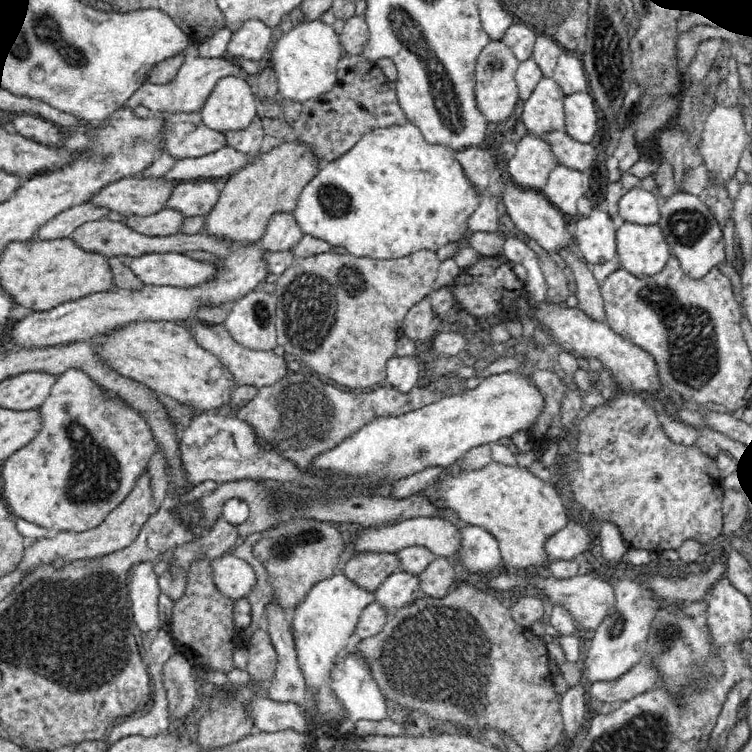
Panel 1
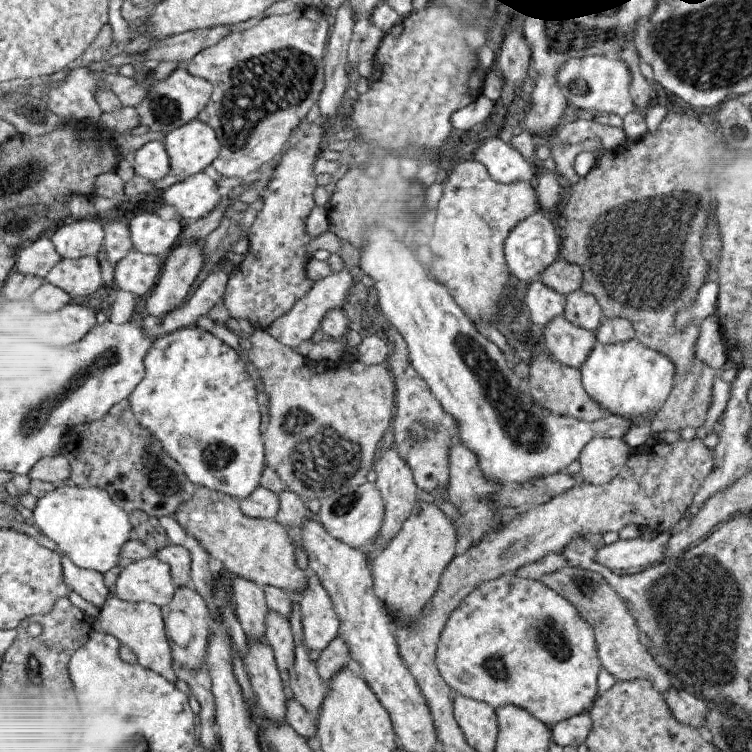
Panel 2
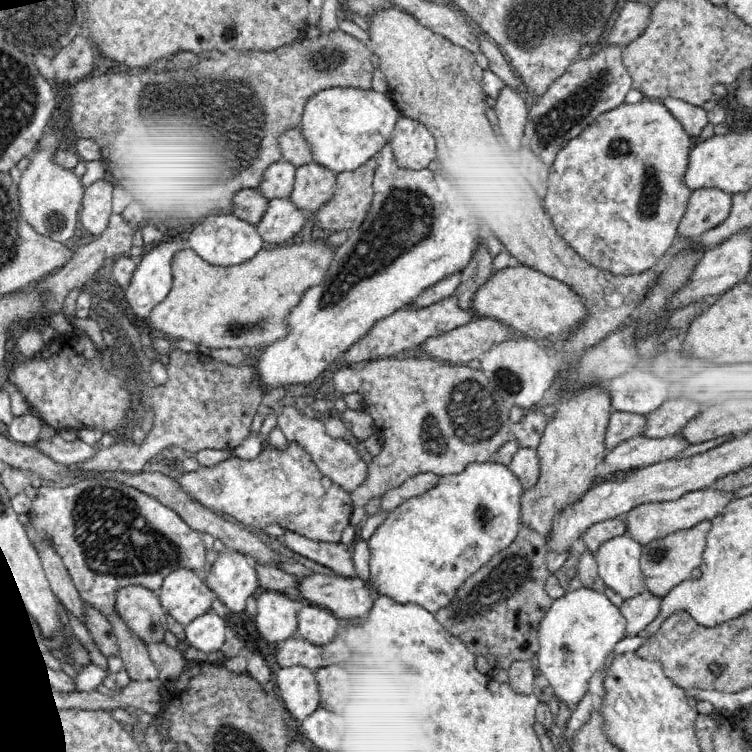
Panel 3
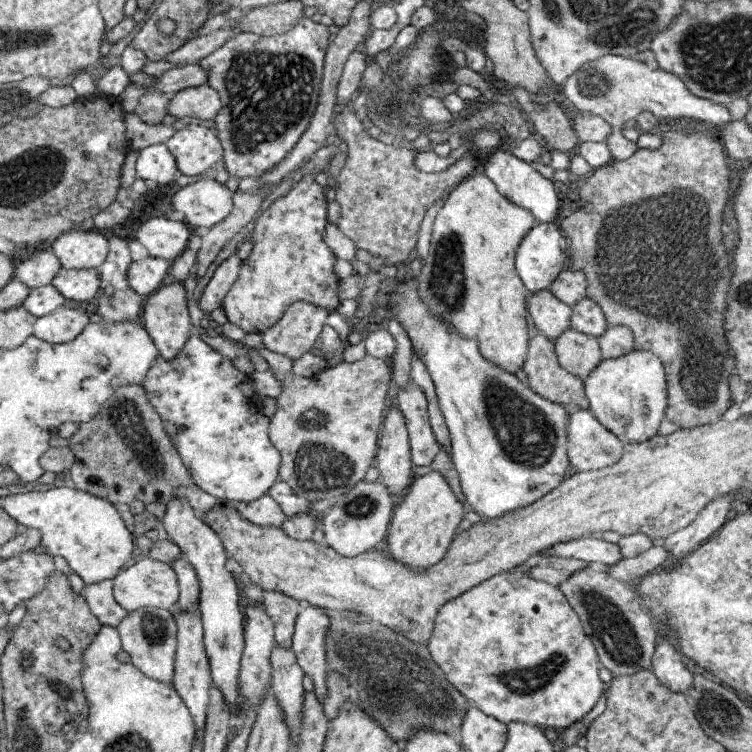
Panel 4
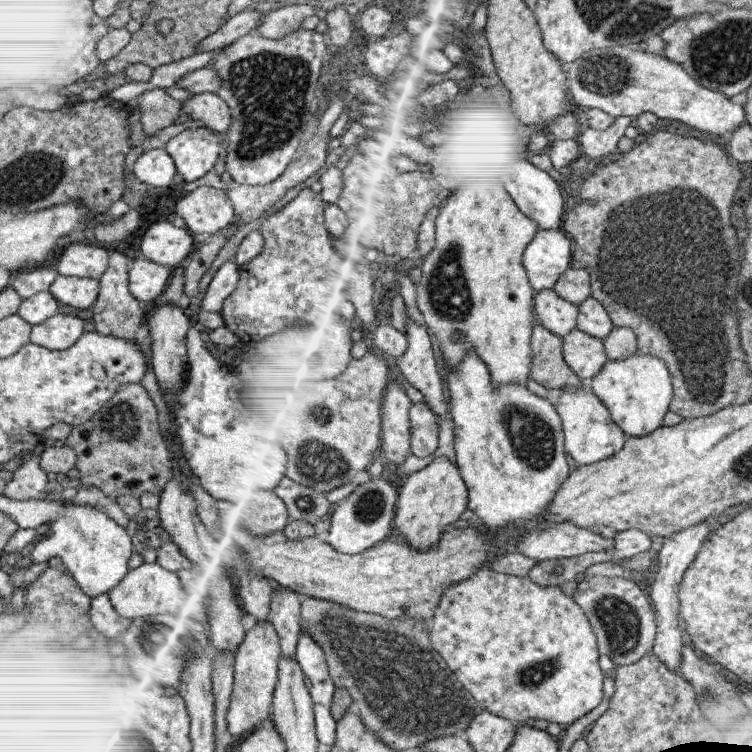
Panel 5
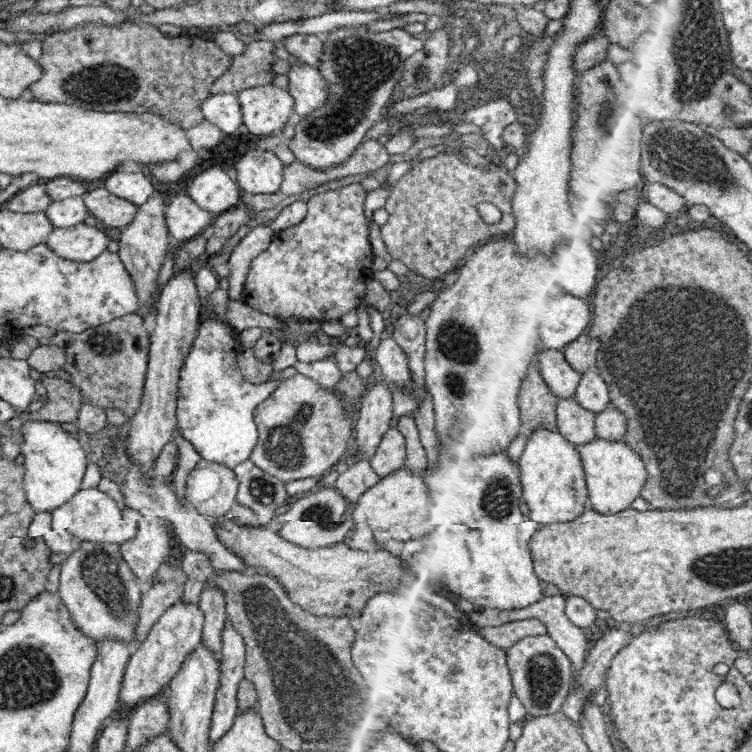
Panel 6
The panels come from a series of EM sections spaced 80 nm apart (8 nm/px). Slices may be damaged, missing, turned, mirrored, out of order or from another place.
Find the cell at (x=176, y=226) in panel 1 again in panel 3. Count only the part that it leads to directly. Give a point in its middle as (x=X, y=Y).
(x=667, y=421)

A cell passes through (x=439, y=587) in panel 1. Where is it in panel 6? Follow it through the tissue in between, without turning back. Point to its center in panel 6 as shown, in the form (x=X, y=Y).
(x=581, y=353)

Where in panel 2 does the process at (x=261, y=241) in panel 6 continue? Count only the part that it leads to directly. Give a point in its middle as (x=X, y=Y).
(x=212, y=290)

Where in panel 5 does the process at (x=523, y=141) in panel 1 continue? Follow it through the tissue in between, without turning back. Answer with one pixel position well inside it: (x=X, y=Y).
(x=146, y=280)

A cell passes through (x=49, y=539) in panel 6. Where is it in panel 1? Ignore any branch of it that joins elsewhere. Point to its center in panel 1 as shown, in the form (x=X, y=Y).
(x=250, y=40)

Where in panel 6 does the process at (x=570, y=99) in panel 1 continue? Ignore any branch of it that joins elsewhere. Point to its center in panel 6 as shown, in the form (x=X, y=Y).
(x=135, y=188)

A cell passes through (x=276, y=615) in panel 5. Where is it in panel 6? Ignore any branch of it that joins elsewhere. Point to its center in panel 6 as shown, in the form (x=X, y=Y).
(x=212, y=602)

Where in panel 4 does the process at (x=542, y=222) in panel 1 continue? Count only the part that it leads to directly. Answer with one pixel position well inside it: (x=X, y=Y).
(x=165, y=318)

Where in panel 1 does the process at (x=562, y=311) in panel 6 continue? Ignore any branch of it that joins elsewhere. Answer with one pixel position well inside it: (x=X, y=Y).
(x=479, y=550)

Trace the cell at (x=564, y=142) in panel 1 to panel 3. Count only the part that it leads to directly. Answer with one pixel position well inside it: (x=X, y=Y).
(x=295, y=652)

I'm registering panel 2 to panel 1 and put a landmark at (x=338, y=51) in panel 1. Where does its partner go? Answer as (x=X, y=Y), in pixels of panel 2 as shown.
(x=68, y=487)

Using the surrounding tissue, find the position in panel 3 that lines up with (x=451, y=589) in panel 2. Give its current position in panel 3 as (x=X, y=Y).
(x=572, y=265)

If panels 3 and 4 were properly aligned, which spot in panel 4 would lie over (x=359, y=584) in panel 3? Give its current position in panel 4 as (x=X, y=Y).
(x=174, y=322)

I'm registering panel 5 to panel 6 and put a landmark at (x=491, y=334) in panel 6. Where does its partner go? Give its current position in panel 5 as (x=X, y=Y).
(x=482, y=290)

